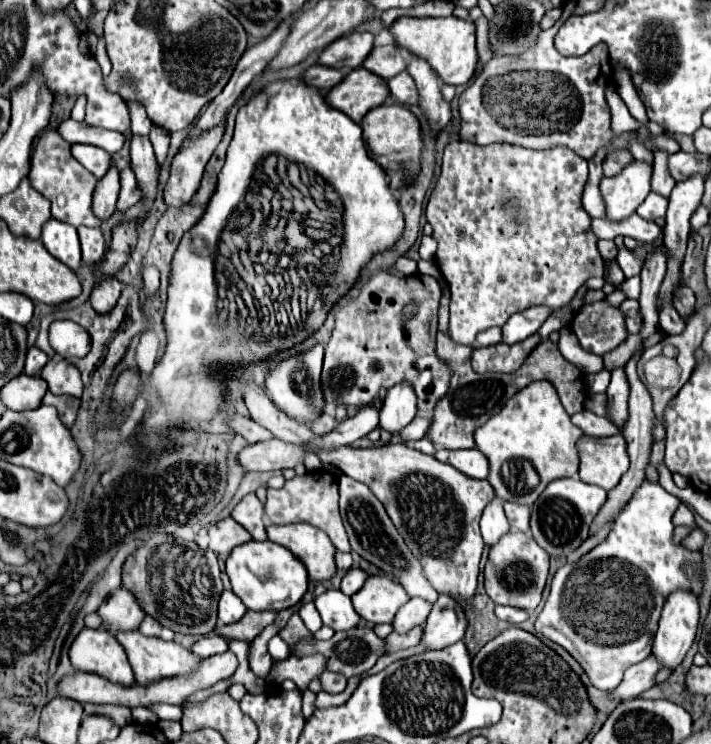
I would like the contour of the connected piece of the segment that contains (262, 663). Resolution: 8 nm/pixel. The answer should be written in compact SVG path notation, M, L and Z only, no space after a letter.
M277 622L269 624L269 626L249 644L249 652L247 652L249 666L251 666L251 670L253 670L257 676L261 676L261 678L265 678L267 670L269 670L271 664L273 664L273 658L271 658L271 654L267 652L267 642L269 642L275 634L279 634Z

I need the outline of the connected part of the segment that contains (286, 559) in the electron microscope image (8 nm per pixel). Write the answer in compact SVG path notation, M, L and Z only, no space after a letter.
M251 540L247 544L237 546L227 558L227 576L231 580L233 592L243 600L249 610L279 612L291 608L301 602L309 586L305 564L295 554L291 554L291 550L269 540Z

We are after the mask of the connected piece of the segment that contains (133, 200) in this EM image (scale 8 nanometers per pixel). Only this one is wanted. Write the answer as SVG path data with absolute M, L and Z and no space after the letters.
M125 168L121 172L121 192L119 192L119 200L117 200L117 212L127 212L133 204L137 204L141 198L139 190L137 190L137 182L135 182L135 174L131 172L131 168Z

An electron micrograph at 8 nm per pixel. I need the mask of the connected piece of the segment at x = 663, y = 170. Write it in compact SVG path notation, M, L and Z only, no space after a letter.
M655 152L655 162L653 162L653 176L651 176L651 190L661 194L663 198L669 198L673 186L675 186L675 180L669 176L667 172L667 152L659 154Z

